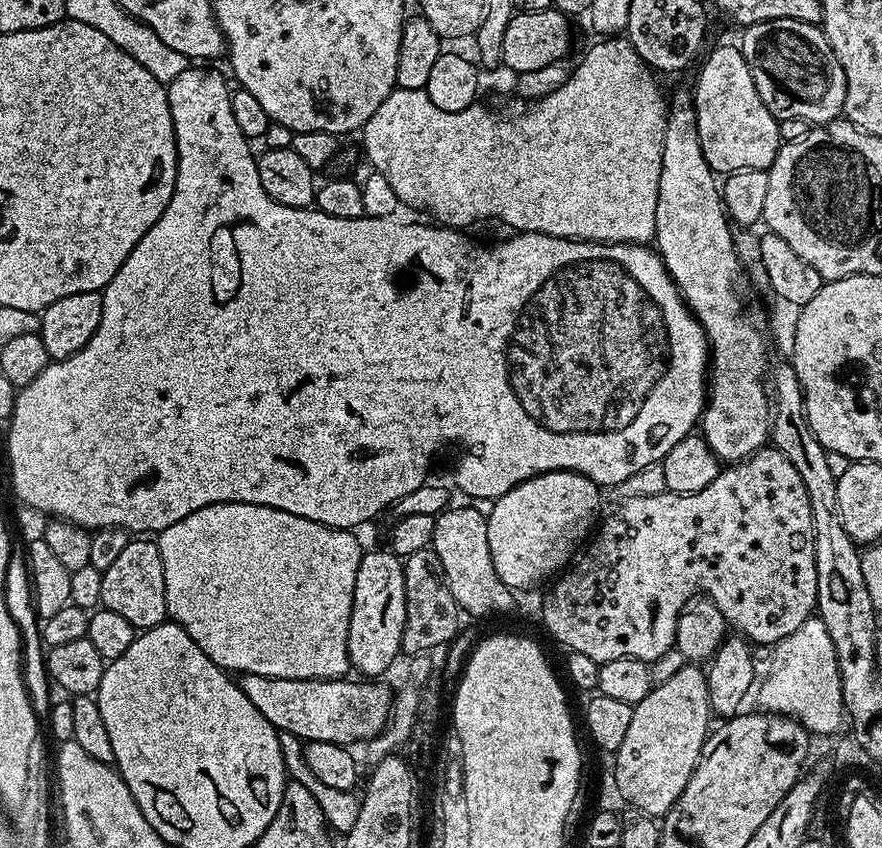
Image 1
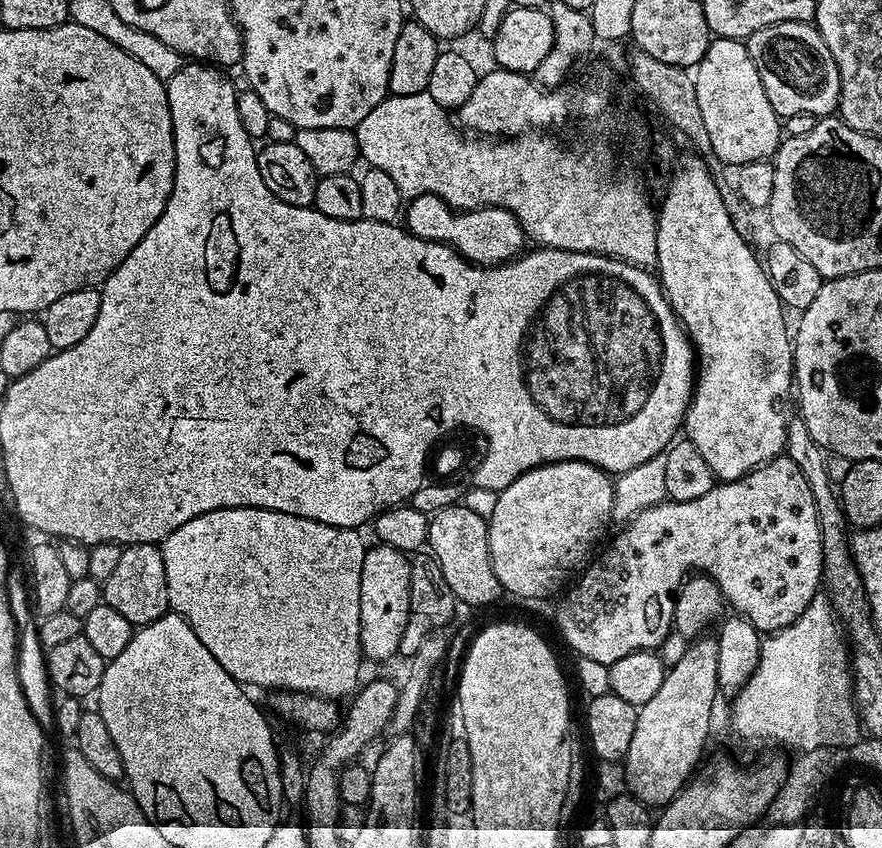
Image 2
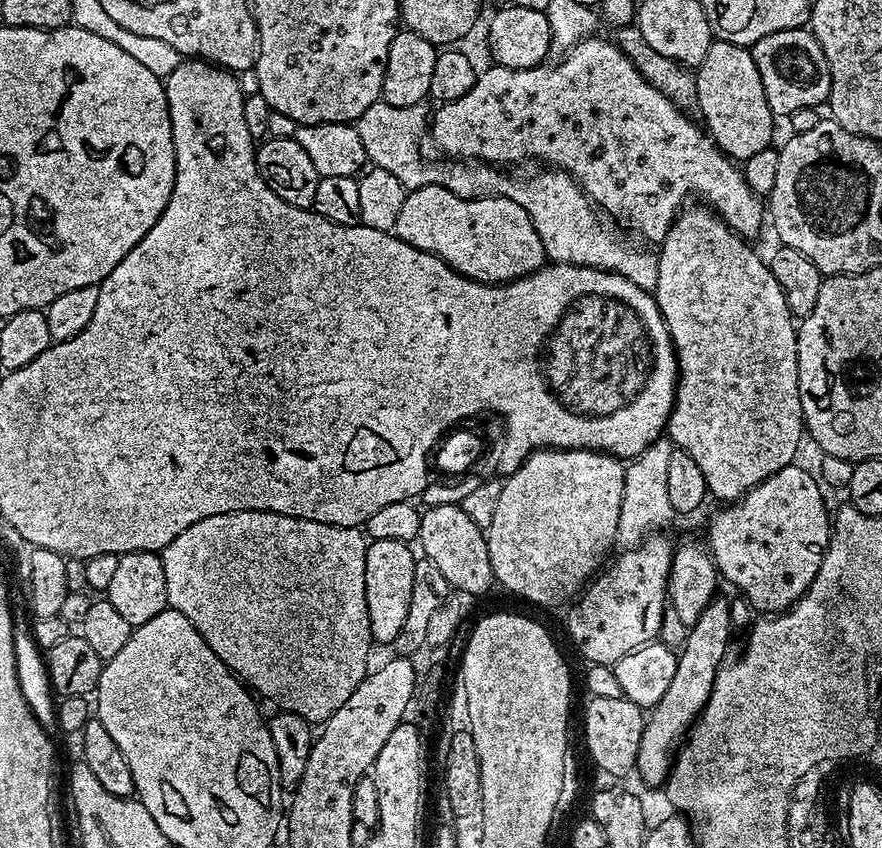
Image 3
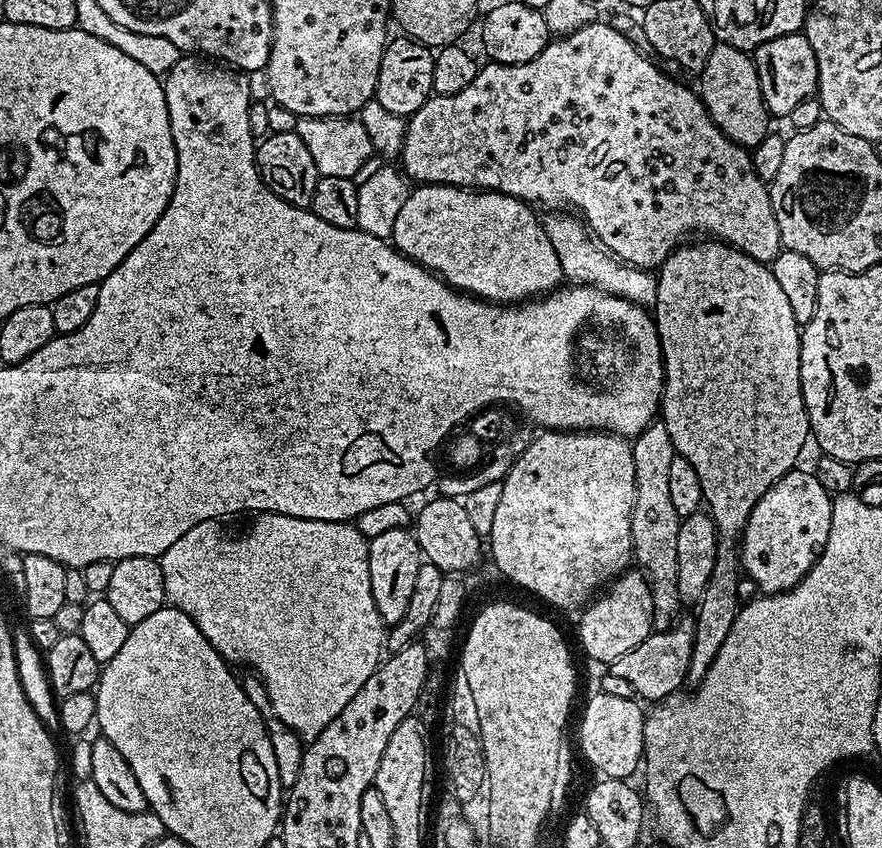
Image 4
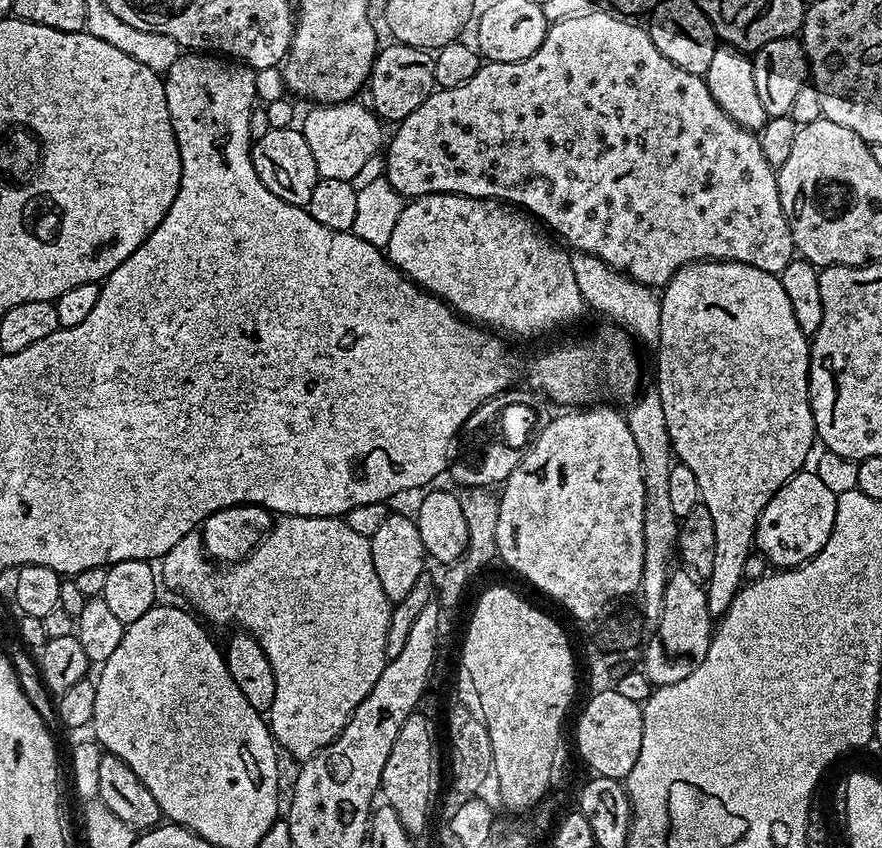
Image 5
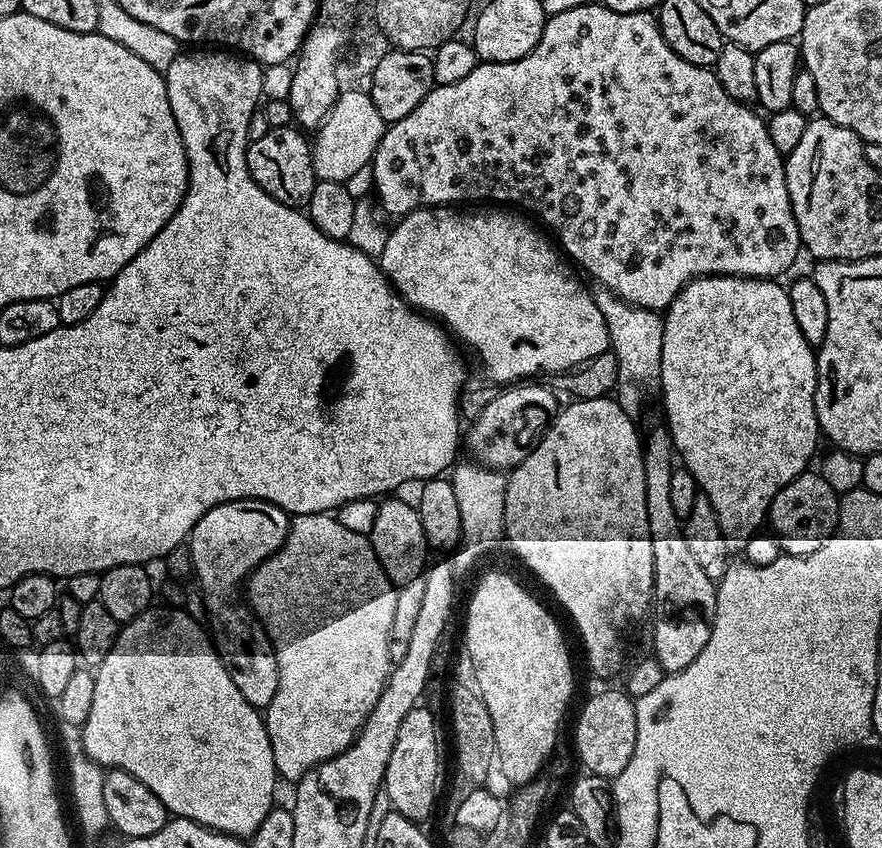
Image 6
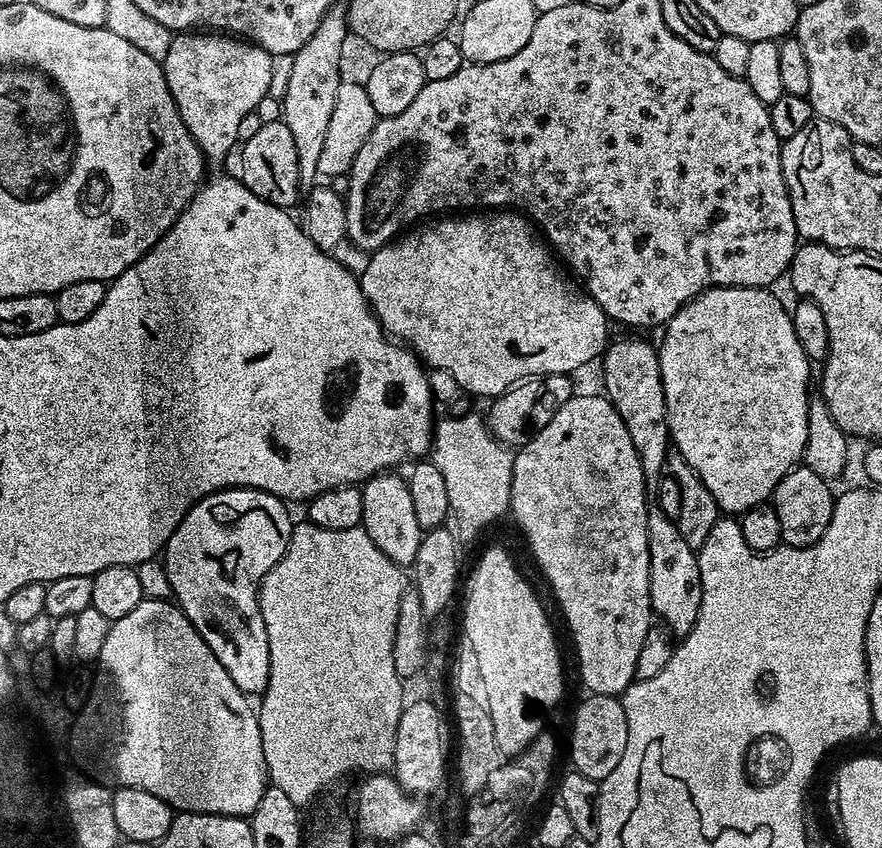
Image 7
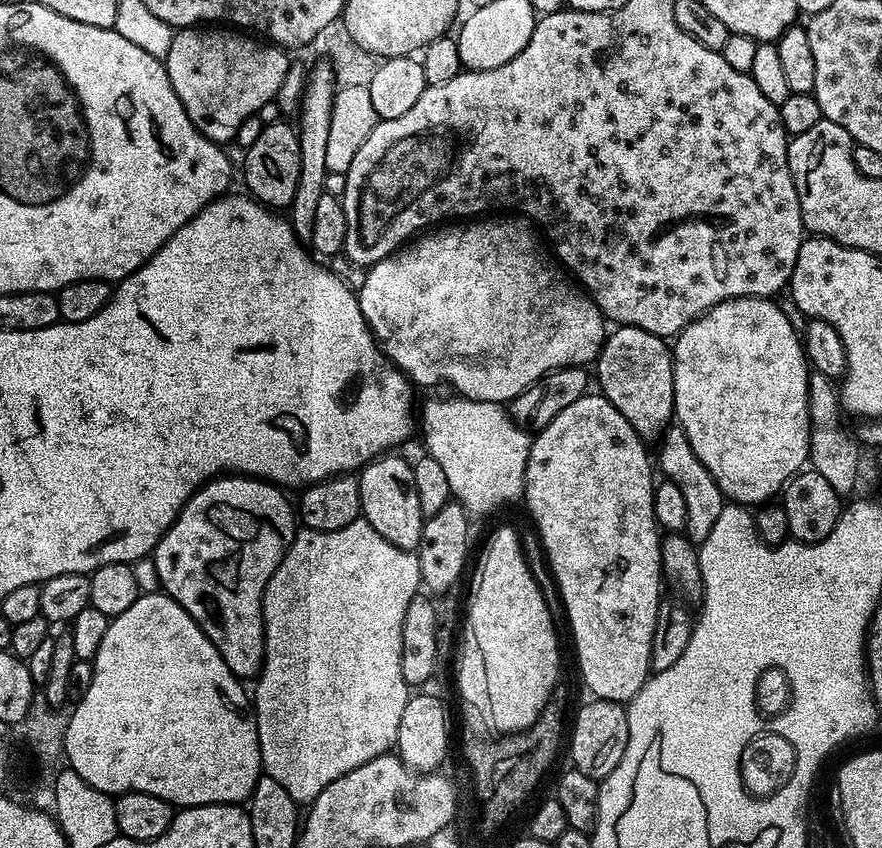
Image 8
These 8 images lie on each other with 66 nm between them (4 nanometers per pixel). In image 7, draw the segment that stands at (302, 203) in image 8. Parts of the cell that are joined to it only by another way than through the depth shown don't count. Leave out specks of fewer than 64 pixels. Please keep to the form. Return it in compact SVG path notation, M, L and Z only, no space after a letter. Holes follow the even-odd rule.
M336 2L322 22L318 22L318 30L310 34L310 42L299 48L290 60L292 65L288 68L288 85L282 91L282 119L294 137L294 147L298 149L298 174L304 186L311 185L318 176L318 158L325 144L342 81L340 55L347 40L350 40L348 4Z

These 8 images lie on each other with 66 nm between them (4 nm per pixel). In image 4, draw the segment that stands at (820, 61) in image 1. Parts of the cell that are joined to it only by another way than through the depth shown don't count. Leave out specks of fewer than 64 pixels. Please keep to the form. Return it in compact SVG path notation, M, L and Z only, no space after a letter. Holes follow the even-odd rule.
M803 31L791 32L778 38L770 38L770 42L762 42L754 50L756 73L762 90L764 107L773 117L786 118L794 106L803 100L811 100L817 95L818 58L814 58L814 50L804 37Z

